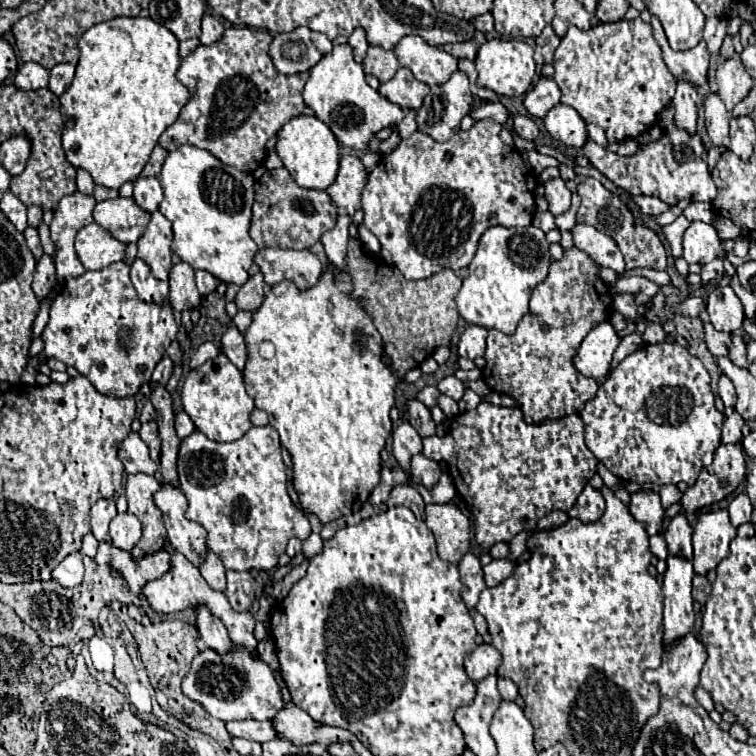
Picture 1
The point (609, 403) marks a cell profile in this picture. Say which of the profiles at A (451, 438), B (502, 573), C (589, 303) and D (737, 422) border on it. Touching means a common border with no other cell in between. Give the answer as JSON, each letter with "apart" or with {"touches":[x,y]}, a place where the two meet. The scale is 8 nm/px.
{"A":{"touches":[584,439]},"B":"apart","C":{"touches":[589,398]},"D":{"touches":[721,430]}}

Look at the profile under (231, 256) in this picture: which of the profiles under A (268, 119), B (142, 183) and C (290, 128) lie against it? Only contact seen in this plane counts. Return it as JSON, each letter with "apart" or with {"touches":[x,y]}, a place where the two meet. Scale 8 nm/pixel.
{"A":{"touches":[213,155]},"B":{"touches":[162,190]},"C":"apart"}

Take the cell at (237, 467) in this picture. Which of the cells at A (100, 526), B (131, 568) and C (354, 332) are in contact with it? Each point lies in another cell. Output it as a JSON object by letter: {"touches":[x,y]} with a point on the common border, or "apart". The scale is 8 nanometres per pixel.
{"A":"apart","B":"apart","C":{"touches":[276,432]}}

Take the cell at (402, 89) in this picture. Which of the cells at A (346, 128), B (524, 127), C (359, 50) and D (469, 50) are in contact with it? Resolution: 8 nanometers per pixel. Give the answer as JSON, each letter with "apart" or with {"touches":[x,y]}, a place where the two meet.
{"A":{"touches":[391,100]},"B":"apart","C":"apart","D":"apart"}

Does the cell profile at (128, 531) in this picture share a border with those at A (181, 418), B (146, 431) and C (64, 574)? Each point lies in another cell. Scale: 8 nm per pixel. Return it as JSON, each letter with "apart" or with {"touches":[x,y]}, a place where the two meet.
{"A":"apart","B":"apart","C":"apart"}

